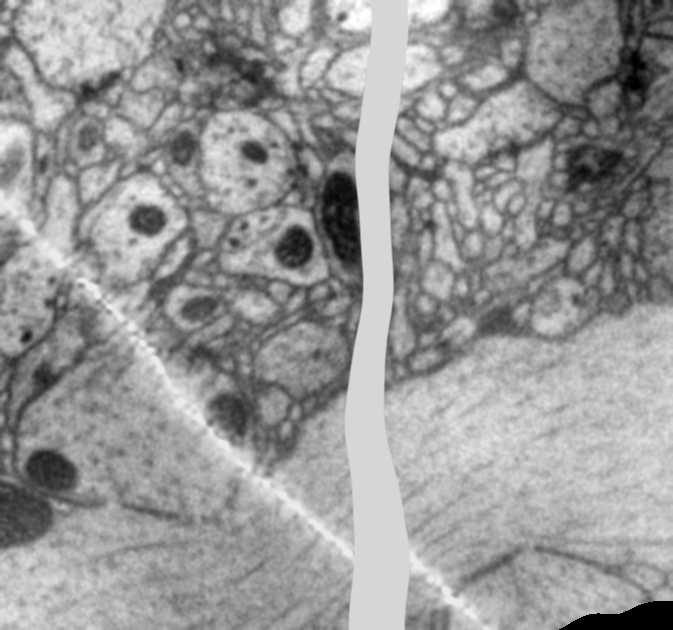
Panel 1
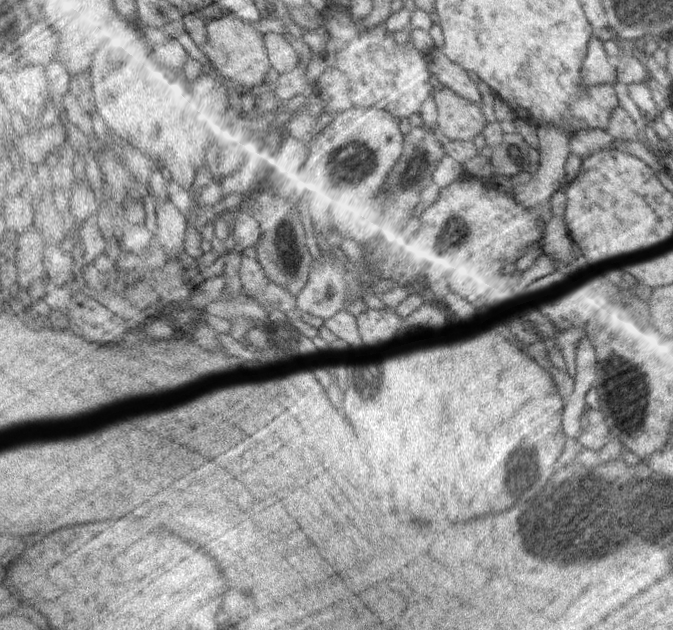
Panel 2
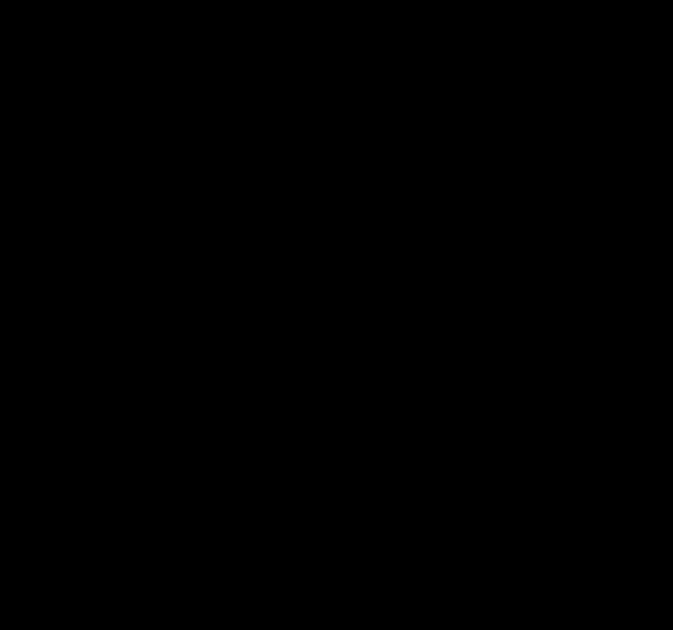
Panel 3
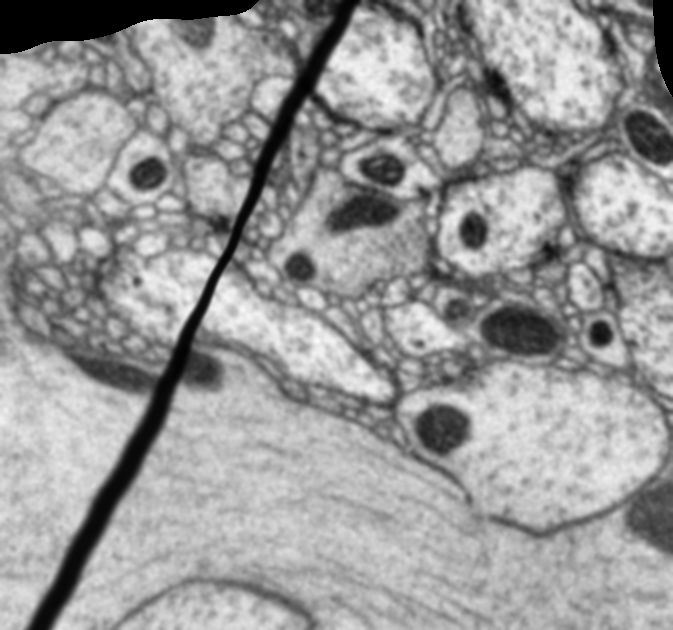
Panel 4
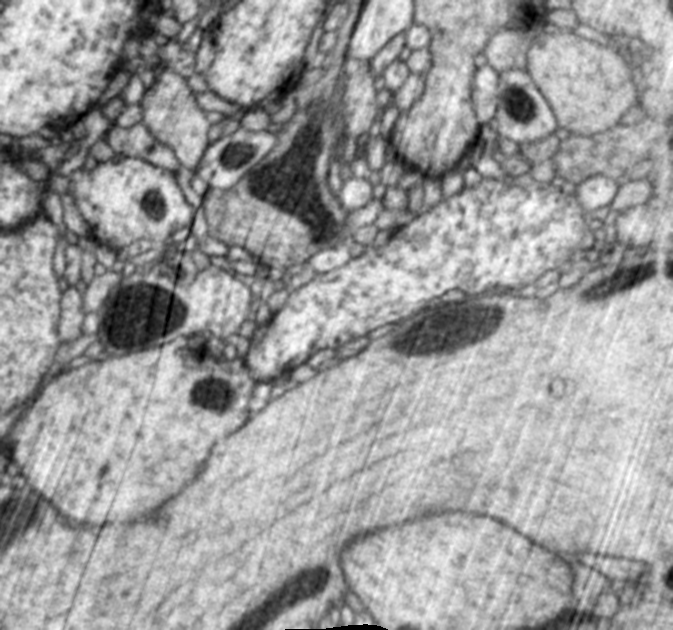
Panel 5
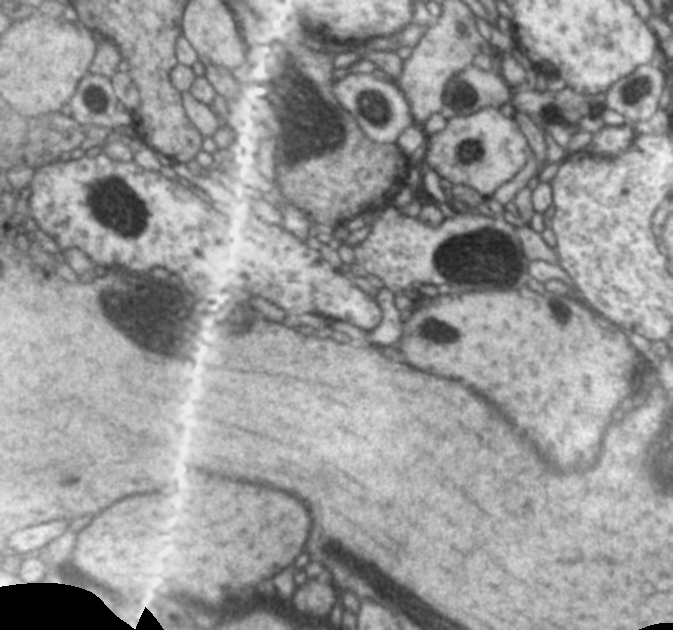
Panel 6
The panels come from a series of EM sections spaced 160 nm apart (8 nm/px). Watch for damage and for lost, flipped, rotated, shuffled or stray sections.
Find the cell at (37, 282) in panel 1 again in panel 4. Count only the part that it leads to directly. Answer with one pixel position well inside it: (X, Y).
(587, 291)

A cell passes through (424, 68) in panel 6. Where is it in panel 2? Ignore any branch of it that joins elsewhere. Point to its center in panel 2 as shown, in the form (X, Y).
(458, 119)

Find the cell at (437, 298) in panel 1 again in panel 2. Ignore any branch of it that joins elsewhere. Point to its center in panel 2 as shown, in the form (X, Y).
(237, 304)

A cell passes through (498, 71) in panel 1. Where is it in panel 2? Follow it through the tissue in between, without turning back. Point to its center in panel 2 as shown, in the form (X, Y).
(168, 50)

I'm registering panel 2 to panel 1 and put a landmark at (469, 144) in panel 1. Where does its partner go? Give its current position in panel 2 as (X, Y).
(185, 147)

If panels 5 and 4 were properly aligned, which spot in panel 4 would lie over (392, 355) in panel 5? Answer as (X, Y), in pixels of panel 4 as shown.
(267, 403)

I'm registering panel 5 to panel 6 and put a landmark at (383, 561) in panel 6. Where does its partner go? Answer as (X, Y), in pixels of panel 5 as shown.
(260, 591)

